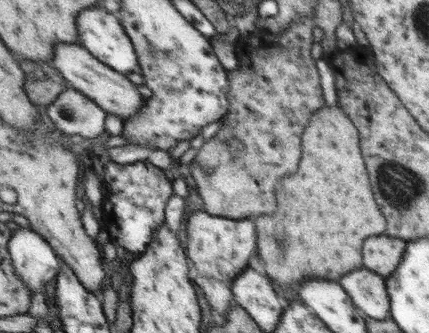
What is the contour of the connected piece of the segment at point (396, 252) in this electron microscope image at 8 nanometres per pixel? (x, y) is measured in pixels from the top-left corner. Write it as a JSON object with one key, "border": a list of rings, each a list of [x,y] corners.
{"border":[[[370,236],[362,246],[362,256],[366,256],[366,268],[381,277],[388,276],[402,258],[404,242],[388,236]]]}

